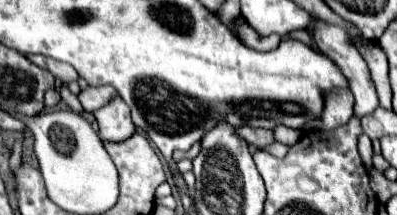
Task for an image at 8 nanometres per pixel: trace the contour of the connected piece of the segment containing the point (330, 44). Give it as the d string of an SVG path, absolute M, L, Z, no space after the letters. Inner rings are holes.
M315 19L313 23L313 39L319 51L331 57L331 61L339 65L341 73L349 81L349 89L355 95L355 115L371 115L379 107L379 99L365 59L357 49L351 49L351 45L347 45L347 37L343 37L343 33L335 29L335 25L319 25L319 21Z

